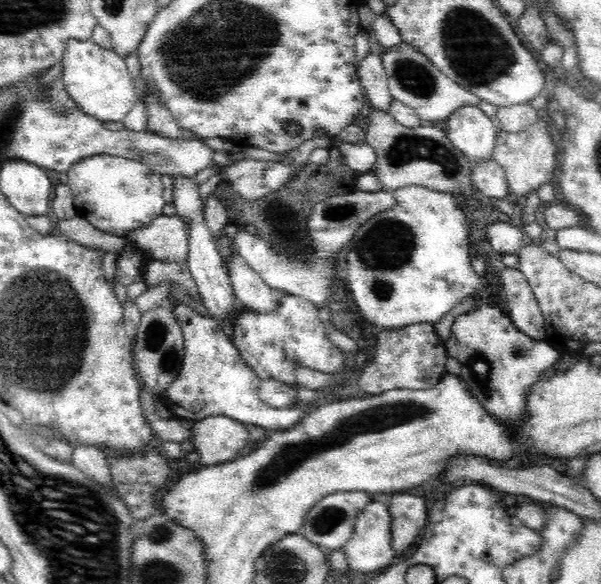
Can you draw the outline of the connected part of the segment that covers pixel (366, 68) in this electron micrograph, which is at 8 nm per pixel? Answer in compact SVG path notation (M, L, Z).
M373 50L359 63L359 77L365 93L367 109L388 112L392 104L387 74L383 67L382 53Z

